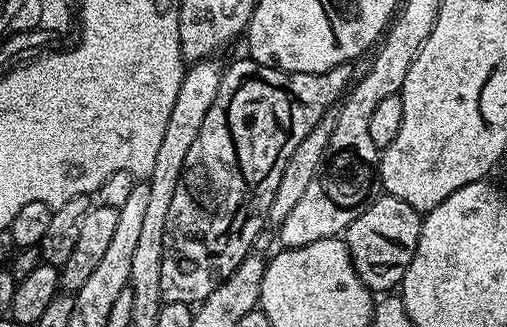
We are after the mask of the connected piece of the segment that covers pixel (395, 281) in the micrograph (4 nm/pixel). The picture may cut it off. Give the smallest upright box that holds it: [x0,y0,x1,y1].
[345,195,423,295]

